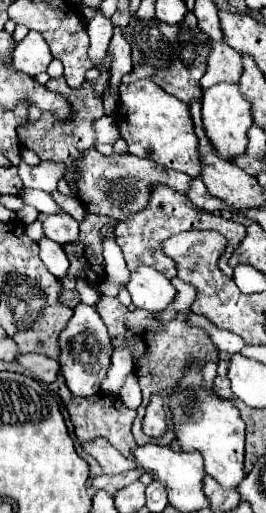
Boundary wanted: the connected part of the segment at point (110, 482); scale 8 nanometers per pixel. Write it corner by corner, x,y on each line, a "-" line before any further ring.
134,469
134,471
128,471
128,473
116,475
116,477
106,477
106,475
104,477
96,477
92,483
94,483
96,489
106,489
108,493
114,495
118,489
122,489
122,487
134,483
136,479
140,479
142,473
144,473
142,469

